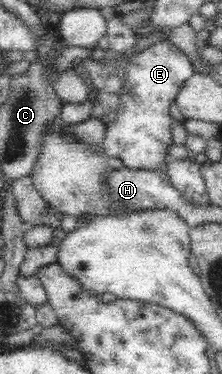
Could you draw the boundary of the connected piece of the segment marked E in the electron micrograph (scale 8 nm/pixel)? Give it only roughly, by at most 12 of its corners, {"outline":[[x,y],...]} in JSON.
{"outline":[[169,39],[133,53],[103,147],[155,171],[190,58]]}

